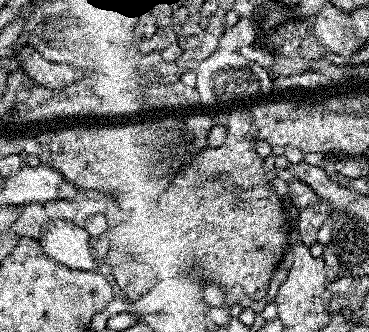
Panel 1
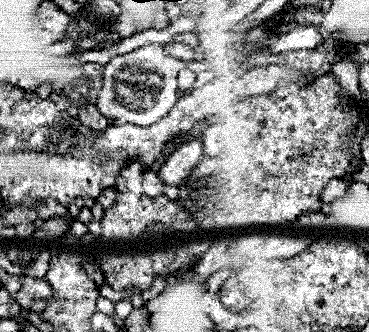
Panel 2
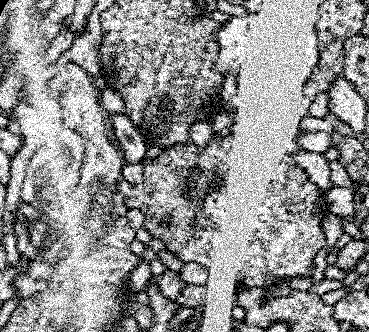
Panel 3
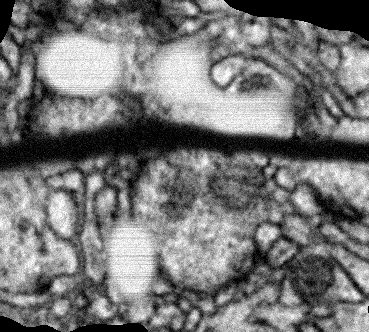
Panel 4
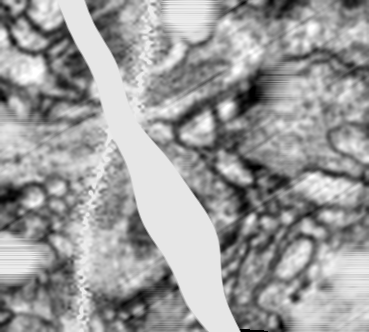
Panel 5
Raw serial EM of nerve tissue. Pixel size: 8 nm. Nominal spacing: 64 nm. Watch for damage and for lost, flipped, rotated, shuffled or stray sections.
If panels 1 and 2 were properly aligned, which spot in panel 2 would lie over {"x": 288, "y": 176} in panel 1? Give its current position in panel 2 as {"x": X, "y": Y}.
{"x": 80, "y": 231}

